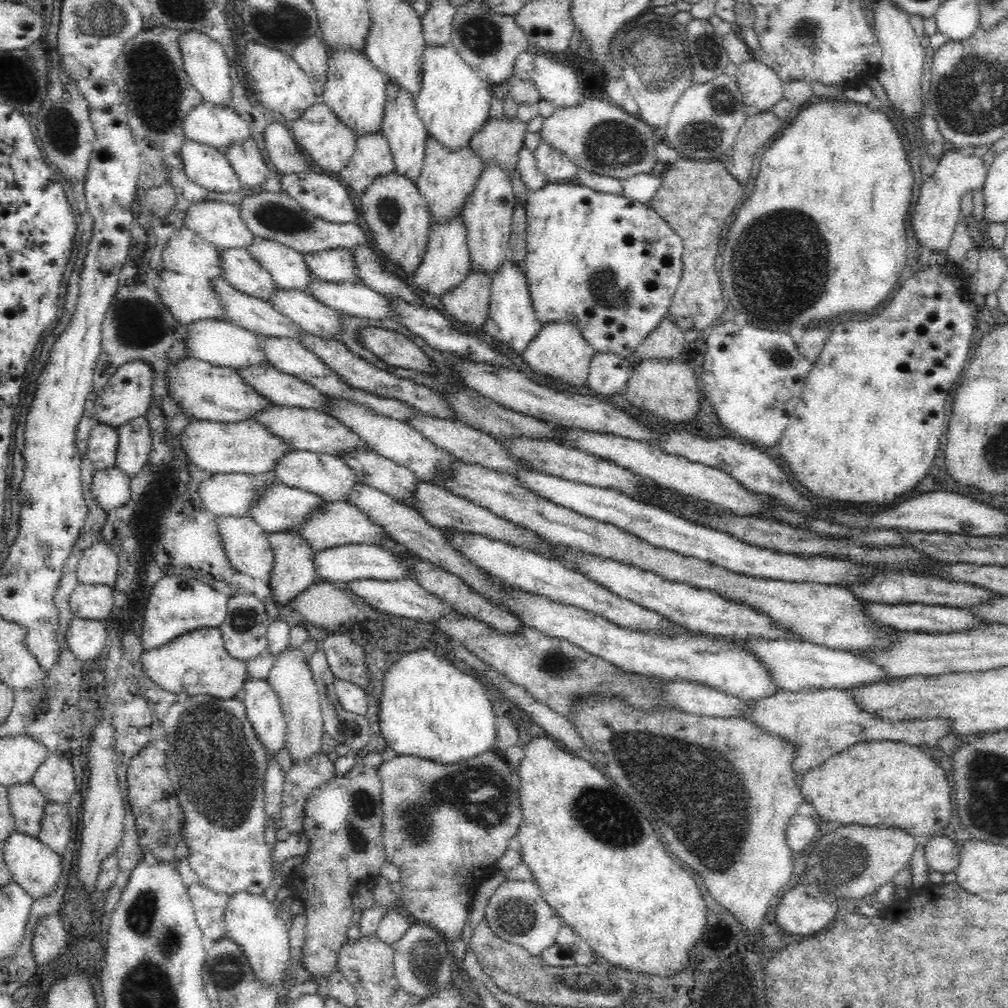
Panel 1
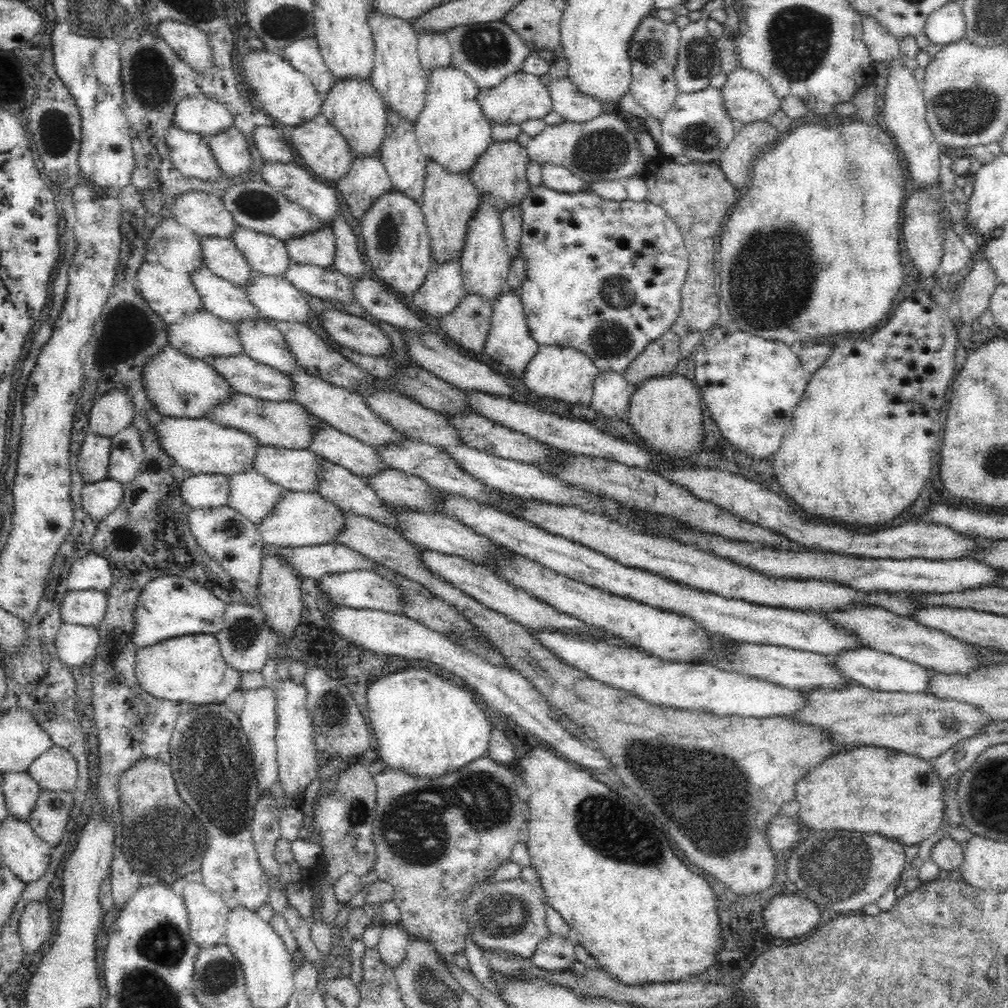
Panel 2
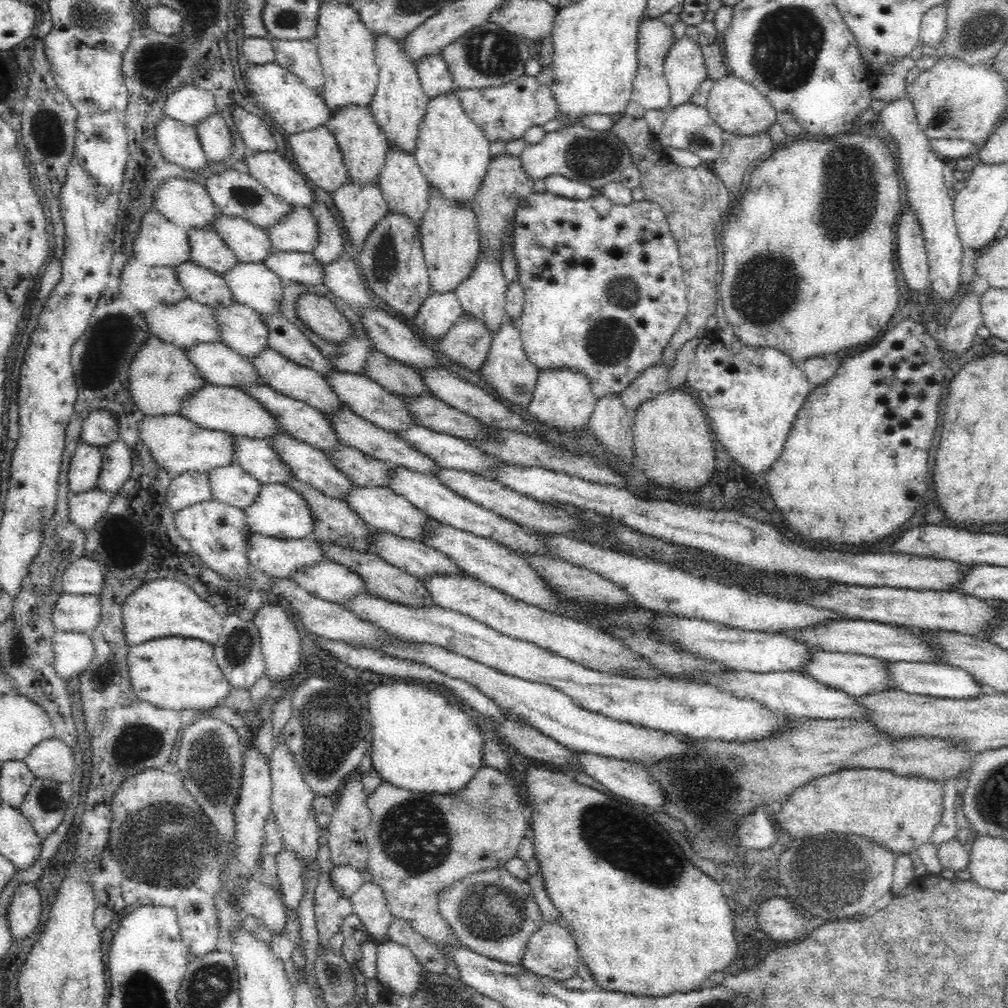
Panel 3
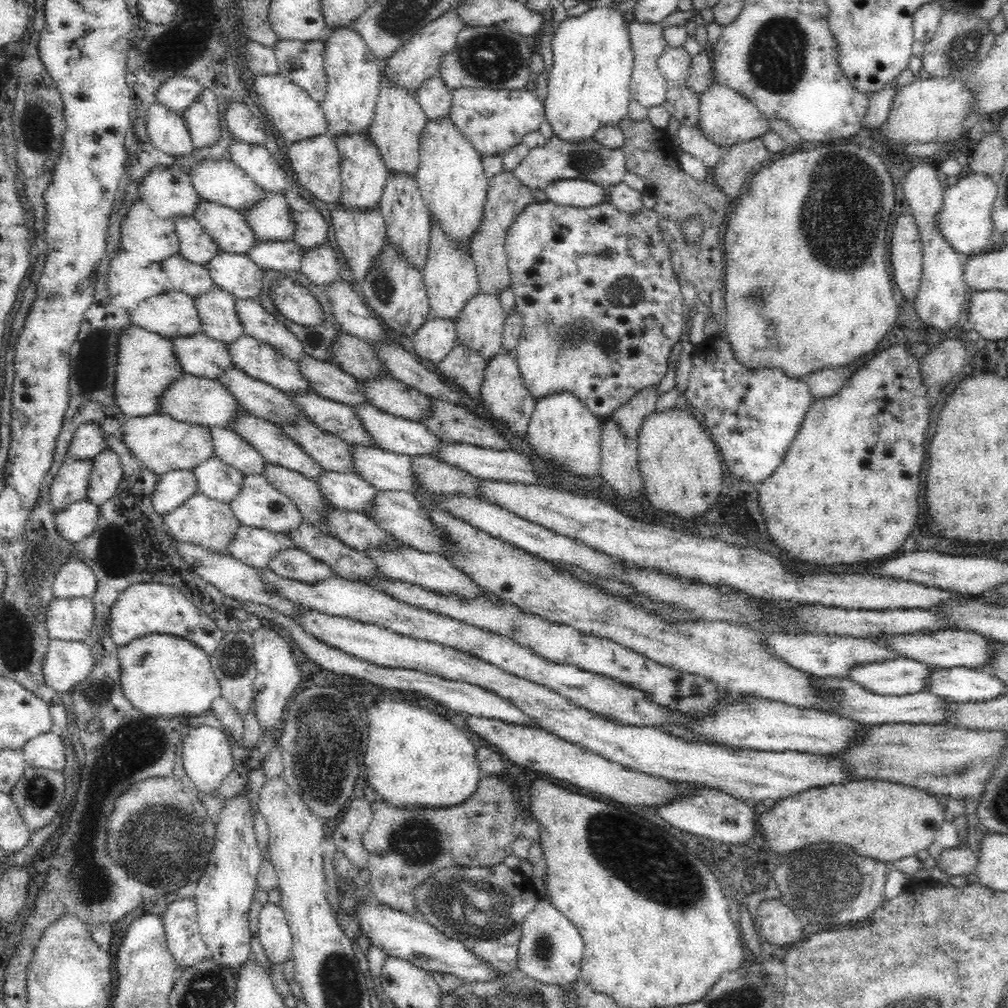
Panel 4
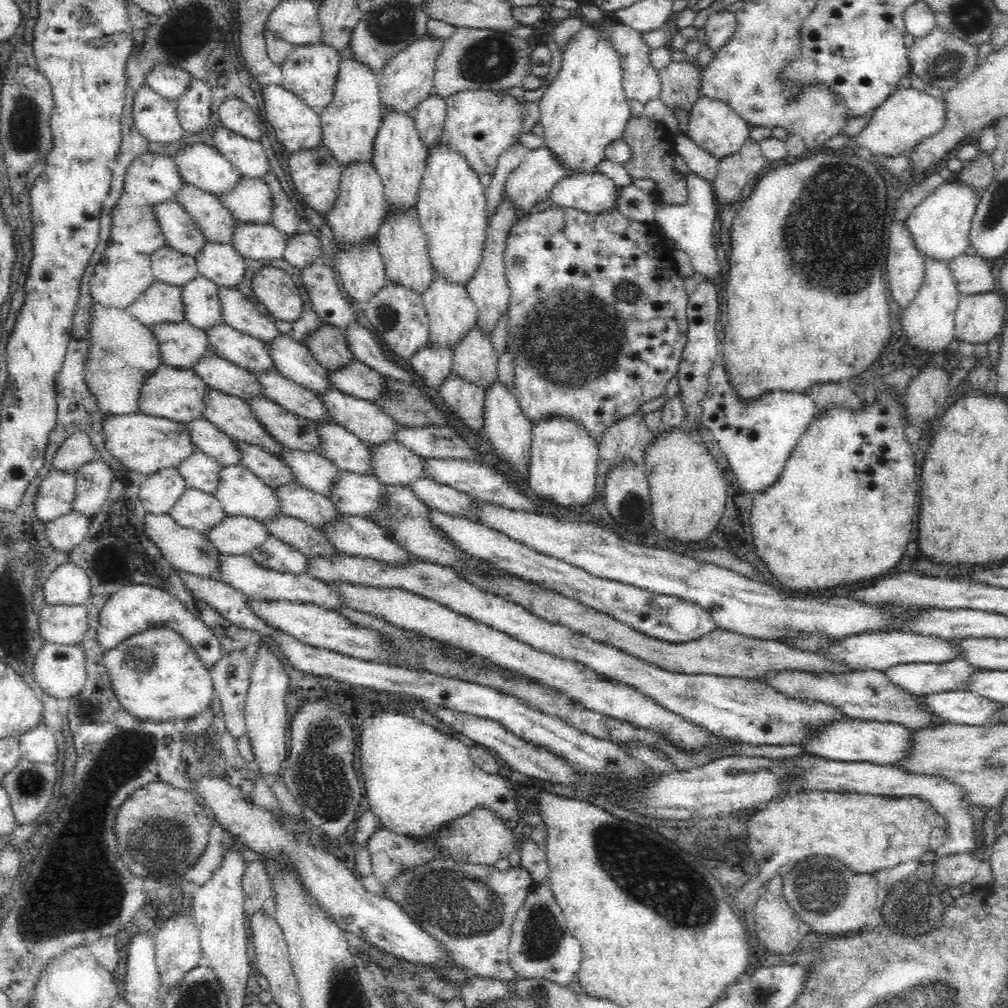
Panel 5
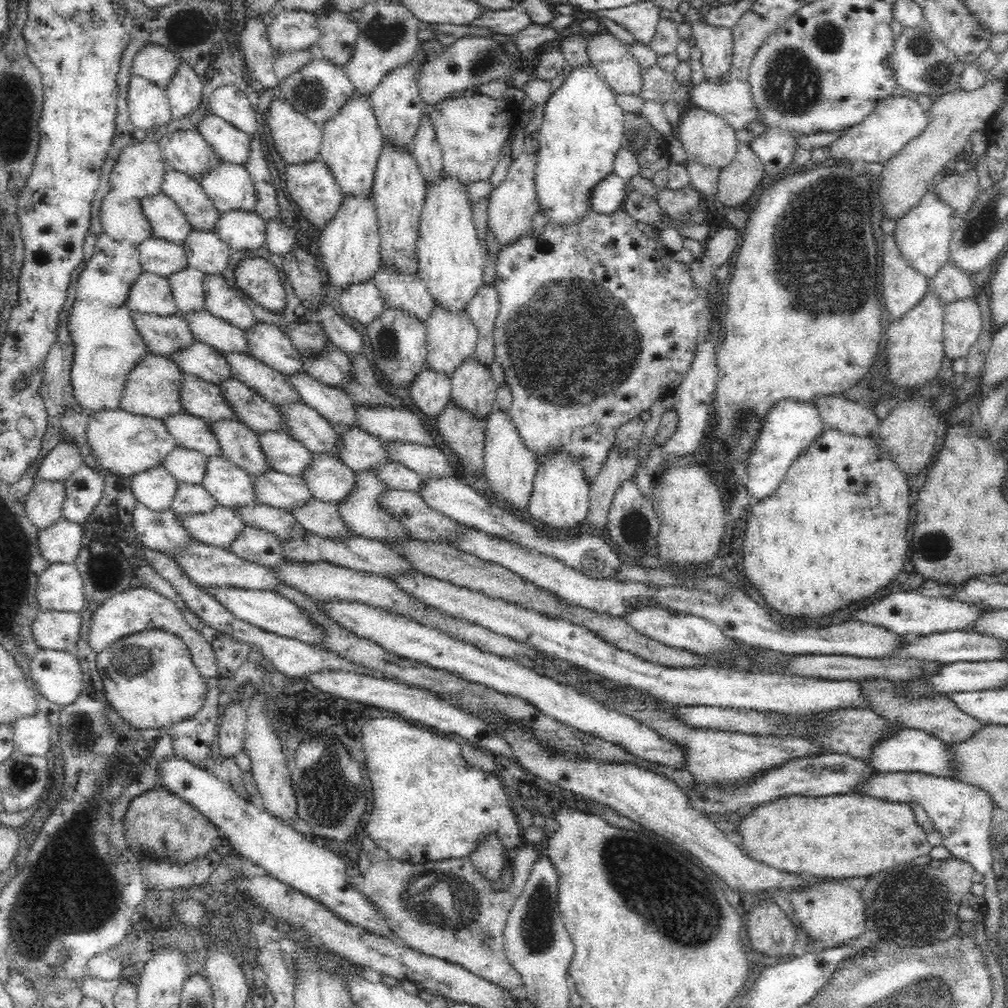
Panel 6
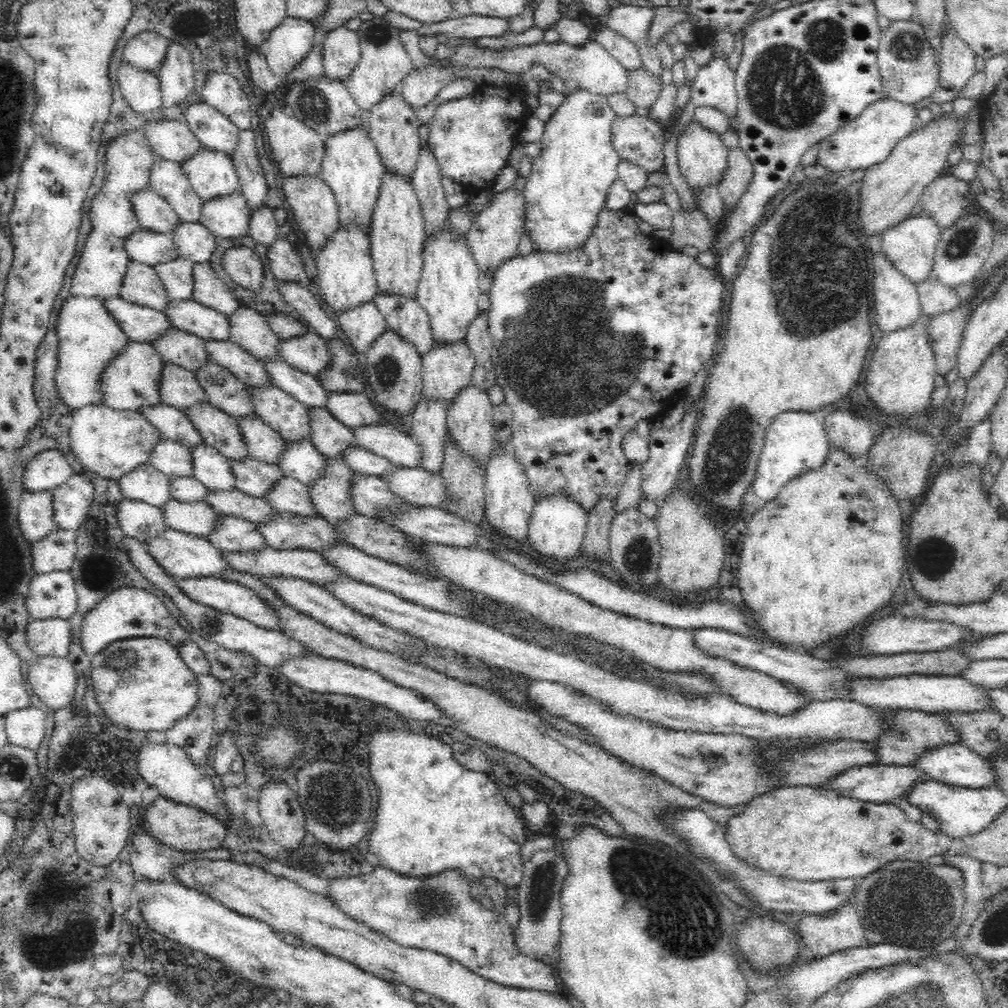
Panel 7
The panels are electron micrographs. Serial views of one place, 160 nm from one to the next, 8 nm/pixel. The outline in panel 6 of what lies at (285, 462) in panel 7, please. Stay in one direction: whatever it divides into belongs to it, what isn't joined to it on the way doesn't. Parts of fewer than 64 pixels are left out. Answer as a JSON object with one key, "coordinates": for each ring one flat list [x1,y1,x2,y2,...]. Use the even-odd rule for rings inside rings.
{"coordinates":[[311,451,307,465,302,469,301,477,312,497,334,505,351,490,355,472,344,466,330,451]]}

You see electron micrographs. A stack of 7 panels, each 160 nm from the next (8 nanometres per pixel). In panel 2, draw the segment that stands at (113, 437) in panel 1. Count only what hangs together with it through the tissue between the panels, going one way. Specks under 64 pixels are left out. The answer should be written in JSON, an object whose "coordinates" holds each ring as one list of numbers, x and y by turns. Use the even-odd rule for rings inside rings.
{"coordinates":[[87,432,77,458,77,469,85,483,92,484,108,476,111,439]]}

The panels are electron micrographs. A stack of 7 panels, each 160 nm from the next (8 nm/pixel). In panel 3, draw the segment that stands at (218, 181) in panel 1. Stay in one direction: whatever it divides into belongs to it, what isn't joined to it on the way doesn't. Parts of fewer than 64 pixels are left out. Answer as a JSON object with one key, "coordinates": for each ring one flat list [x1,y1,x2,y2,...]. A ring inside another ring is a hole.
{"coordinates":[[164,115,155,127,156,144,167,161,189,170,206,166,207,158,196,135,195,126,182,124]]}

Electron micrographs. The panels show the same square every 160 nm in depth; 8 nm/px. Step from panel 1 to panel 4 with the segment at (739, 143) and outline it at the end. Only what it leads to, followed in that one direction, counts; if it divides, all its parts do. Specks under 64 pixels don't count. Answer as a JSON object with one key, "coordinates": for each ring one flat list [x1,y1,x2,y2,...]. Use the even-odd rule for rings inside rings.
{"coordinates":[[761,138,734,147,722,147,719,162,711,171,711,181,728,199,736,200,746,189,746,178,768,158]]}

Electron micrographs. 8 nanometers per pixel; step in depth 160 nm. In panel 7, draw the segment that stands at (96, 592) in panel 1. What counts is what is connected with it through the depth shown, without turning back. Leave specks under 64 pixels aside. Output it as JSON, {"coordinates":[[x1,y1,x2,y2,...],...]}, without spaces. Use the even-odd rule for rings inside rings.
{"coordinates":[[62,618,31,620,26,625,28,648,36,658,64,658,69,652,70,635,69,622]]}

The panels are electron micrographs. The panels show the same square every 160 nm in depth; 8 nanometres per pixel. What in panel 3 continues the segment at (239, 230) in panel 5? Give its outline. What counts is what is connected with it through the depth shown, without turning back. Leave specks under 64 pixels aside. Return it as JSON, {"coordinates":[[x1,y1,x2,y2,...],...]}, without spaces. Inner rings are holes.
{"coordinates":[[270,252,263,263,282,281,322,283,321,262,312,252]]}

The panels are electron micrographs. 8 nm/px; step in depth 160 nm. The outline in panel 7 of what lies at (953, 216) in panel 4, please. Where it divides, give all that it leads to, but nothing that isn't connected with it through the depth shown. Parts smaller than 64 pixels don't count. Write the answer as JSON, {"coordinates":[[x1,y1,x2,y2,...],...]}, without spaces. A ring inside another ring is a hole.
{"coordinates":[[914,213,912,216,903,220,900,224,889,228,882,233,881,255,895,268,908,282,918,284,930,278,933,265,933,256,936,252,936,244,940,230,929,216]]}

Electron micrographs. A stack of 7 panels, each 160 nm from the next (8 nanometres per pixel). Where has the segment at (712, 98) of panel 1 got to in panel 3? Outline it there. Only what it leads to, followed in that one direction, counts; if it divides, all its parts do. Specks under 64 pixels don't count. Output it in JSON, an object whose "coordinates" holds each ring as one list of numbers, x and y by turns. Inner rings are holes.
{"coordinates":[[688,102,678,106,678,109,673,112,667,112,667,120,664,122,660,133,657,134,656,139,662,148,690,150,690,152,706,161,714,160,724,146,724,133,710,119,706,108,688,105]]}

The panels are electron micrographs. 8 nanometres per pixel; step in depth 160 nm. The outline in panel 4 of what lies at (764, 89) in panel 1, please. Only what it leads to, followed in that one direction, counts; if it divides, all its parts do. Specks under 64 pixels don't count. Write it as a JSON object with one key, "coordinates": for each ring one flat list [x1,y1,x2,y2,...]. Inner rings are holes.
{"coordinates":[[713,82,700,96,698,130,710,143,722,147,734,147,758,139,770,130,770,123,759,115,754,105,742,99,737,92,718,86]]}

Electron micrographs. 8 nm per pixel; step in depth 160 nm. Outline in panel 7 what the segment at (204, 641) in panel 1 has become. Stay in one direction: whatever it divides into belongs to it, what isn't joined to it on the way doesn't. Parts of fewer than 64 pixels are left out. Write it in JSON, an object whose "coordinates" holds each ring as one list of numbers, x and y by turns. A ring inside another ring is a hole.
{"coordinates":[[159,638,117,640,91,657,91,680,100,708,114,724,132,730,165,732,195,707,197,675,182,661,178,651]]}

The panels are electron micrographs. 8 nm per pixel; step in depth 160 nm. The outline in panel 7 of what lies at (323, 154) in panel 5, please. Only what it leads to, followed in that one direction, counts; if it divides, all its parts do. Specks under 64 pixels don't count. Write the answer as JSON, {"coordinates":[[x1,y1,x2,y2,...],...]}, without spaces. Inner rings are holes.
{"coordinates":[[322,178,284,179,284,198,290,206,292,220,296,228,302,232,308,248,314,256,318,255,332,240,338,230,338,205,332,191,326,187]]}

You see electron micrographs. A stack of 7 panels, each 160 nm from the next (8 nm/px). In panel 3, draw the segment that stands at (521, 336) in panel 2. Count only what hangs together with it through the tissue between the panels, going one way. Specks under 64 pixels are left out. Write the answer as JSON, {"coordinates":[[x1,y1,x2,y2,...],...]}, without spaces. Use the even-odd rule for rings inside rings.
{"coordinates":[[507,318,502,322,500,330,492,335,488,356,480,369,480,374,486,386,494,392,494,396,498,396,498,400,504,400,510,406,526,410,526,406,532,400,539,372,528,362,517,327]]}

